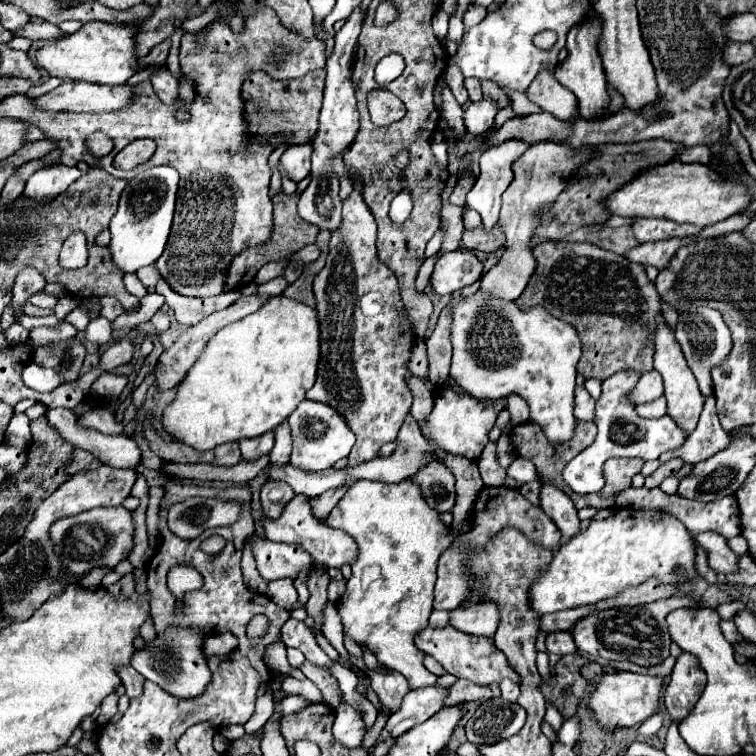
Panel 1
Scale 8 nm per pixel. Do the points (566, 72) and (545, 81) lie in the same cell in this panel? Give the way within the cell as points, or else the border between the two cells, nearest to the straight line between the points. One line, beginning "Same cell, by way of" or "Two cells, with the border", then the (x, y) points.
Two cells, with the border (555, 68), (555, 75), (558, 79), (558, 82), (560, 82), (560, 84), (564, 85), (566, 88), (569, 88), (576, 95), (578, 101), (578, 116)

